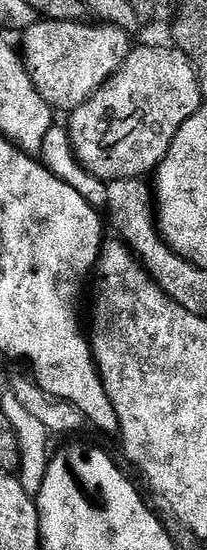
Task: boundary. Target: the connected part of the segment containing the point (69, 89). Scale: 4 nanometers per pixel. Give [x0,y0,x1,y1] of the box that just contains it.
[20,19,132,111]

